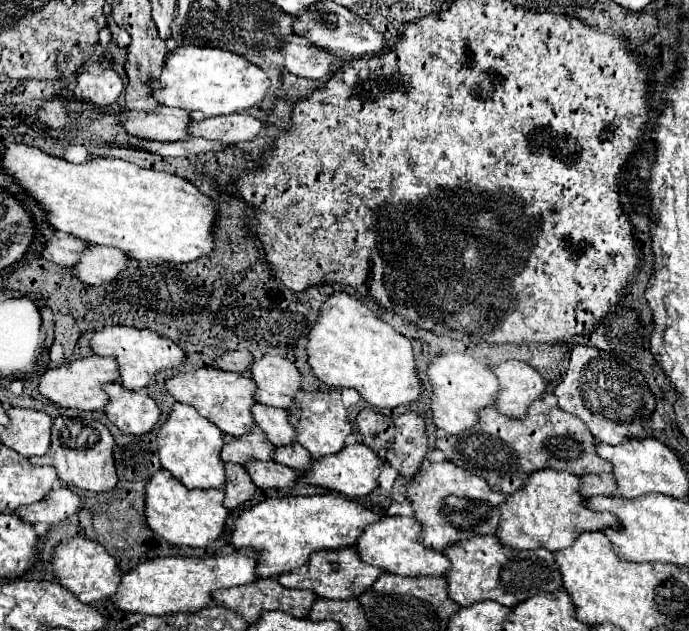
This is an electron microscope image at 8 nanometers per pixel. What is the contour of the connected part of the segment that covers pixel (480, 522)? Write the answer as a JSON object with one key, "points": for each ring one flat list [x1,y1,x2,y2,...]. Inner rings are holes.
{"points":[[422,462,420,472,408,488,408,498,416,510,416,520,422,522,424,532,420,542,434,550,444,550,450,544,470,540,474,536,494,534,500,524,500,508,506,496,490,490,484,478,448,462]]}

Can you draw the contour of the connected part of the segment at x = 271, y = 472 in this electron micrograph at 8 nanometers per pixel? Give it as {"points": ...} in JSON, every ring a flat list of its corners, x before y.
{"points":[[252,460,246,462,244,468,248,470,248,474,252,476,252,480,256,482,258,488,264,490,280,490,280,488,294,488,298,482,298,474,296,470,282,466,278,462,260,462,260,460]]}

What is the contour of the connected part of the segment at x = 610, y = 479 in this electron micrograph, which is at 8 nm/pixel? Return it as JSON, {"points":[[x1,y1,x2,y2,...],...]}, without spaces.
{"points":[[588,474,580,480,580,494,584,494,586,500,594,496,614,496,618,492,618,484,612,474]]}

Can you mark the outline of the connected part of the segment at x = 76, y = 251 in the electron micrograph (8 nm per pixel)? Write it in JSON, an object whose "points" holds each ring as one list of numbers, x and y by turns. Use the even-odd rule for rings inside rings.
{"points":[[60,232,60,234,54,234,52,238,48,238,42,256,60,266,74,266,82,258,82,252,88,246,90,246,88,242]]}

